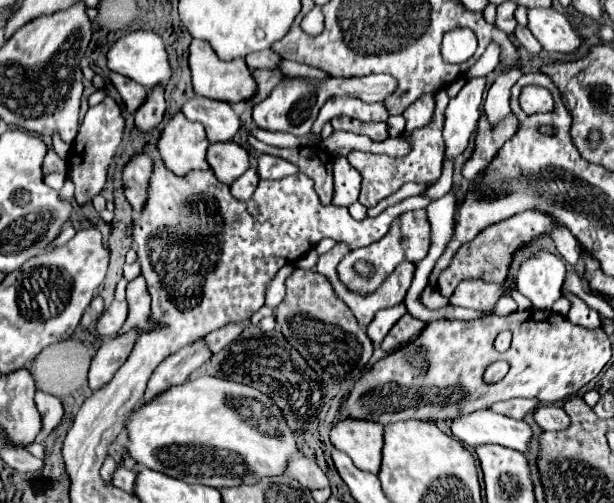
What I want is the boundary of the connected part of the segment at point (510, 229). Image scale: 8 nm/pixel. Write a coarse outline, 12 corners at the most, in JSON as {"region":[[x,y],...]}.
{"region":[[524,211],[464,243],[440,274],[450,297],[462,279],[500,283],[518,245],[550,233],[550,219]]}

